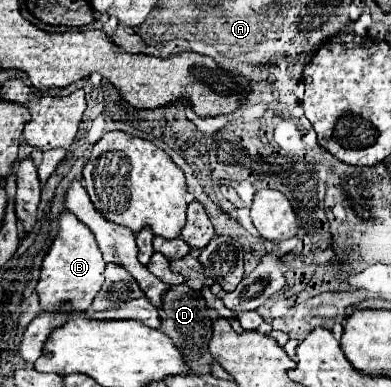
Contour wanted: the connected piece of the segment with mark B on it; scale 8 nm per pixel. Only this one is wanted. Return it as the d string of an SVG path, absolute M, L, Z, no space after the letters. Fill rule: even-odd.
M66 211L60 217L60 231L48 255L44 257L40 281L36 285L40 309L46 313L64 313L64 311L86 313L104 283L104 267L106 263L102 259L102 253L98 251L96 239L90 233L90 229L80 219L74 219L74 215ZM66 305L70 305L70 309L66 309Z

